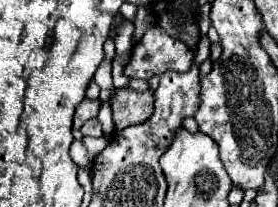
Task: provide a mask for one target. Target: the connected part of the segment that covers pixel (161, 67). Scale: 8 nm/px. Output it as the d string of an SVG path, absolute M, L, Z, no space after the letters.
M153 25L145 31L141 41L133 47L131 59L125 65L125 75L133 79L151 79L165 71L187 71L193 65L193 51L171 37L159 25Z

